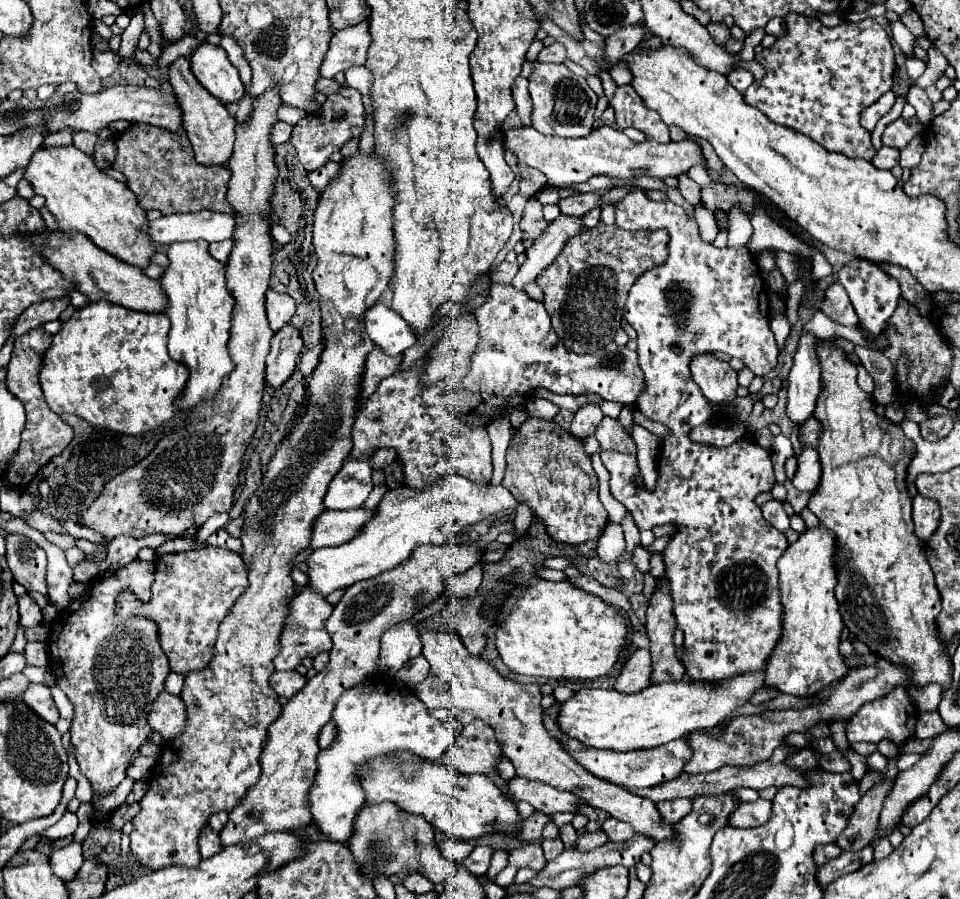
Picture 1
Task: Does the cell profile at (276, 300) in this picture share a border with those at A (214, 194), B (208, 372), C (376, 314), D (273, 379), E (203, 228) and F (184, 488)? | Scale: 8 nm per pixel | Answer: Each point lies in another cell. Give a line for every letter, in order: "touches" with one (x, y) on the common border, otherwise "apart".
A: apart
B: apart
C: apart
D: touches (282, 327)
E: apart
F: touches (266, 313)

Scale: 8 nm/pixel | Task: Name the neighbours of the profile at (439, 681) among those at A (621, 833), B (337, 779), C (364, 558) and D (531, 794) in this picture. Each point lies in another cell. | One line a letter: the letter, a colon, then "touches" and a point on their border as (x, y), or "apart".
A: touches (624, 822)
B: touches (420, 700)
C: apart
D: touches (552, 786)

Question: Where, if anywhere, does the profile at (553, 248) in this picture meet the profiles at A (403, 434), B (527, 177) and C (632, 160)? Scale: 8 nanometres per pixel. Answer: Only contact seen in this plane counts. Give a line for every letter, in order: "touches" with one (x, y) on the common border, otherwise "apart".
A: touches (516, 286)
B: apart
C: apart

